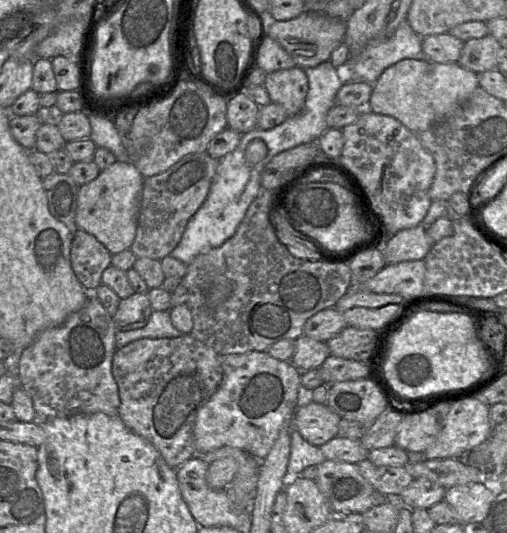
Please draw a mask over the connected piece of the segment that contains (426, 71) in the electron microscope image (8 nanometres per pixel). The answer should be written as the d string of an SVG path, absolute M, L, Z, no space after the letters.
M403 59L382 72L372 86L368 104L371 112L391 116L412 132L421 133L451 115L469 99L478 86L478 74L463 68L458 62L444 64L430 60Z

